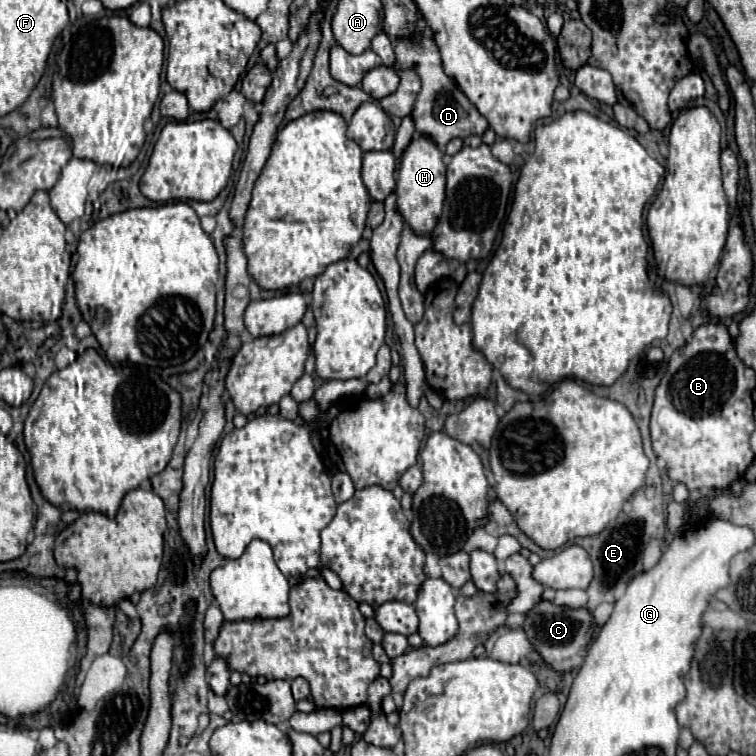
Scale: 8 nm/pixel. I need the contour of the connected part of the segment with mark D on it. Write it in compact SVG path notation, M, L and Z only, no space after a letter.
M421 35L421 39L397 39L395 41L395 69L413 69L421 79L421 91L417 95L417 101L413 105L411 117L415 123L417 133L429 137L435 141L439 149L445 149L445 145L453 137L469 137L469 135L483 135L487 129L487 119L477 111L477 107L461 93L457 83L445 75L441 65L441 55L433 39Z

